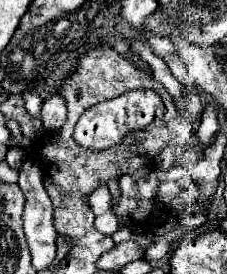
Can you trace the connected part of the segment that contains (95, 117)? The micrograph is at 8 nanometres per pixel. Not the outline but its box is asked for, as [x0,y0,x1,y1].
[74,89,164,149]

